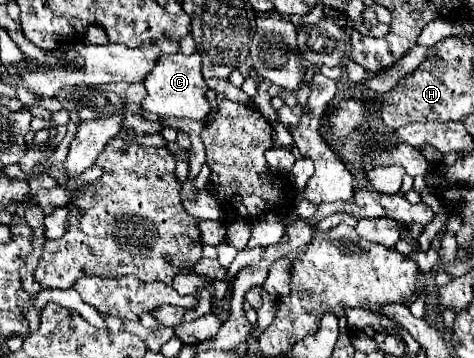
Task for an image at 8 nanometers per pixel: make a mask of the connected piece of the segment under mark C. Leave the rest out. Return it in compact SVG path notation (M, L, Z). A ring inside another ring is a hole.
M180 53L160 55L160 61L144 79L144 85L148 97L142 101L142 109L158 117L186 117L200 121L210 113L210 103L206 99L208 85L202 77L202 63L198 53L192 53L190 57L184 57Z

